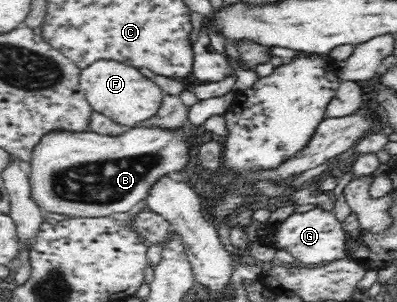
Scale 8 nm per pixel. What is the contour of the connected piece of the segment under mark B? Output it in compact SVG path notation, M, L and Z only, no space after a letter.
M232 91L198 101L188 109L189 124L183 124L179 130L137 126L117 136L91 131L45 133L33 148L27 167L32 199L43 213L91 218L125 216L125 212L129 212L134 218L145 208L144 198L161 177L177 171L186 173L192 160L187 138L191 138L196 133L195 128L203 126L210 116L225 115L236 96Z

